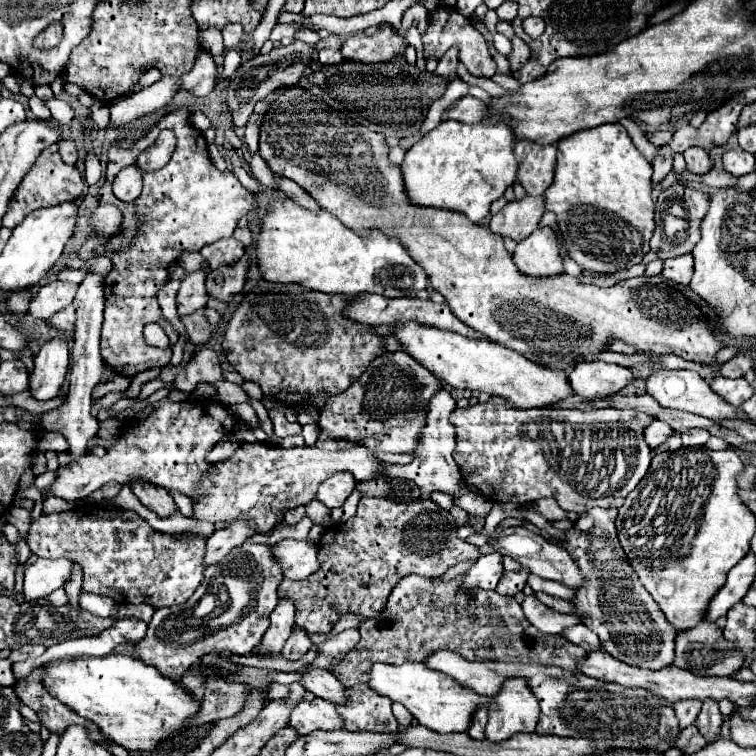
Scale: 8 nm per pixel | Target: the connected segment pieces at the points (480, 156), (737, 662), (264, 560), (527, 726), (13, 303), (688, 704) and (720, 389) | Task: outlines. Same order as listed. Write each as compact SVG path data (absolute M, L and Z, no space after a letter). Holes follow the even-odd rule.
M441 121L419 143L415 143L401 163L407 193L415 205L455 209L465 213L473 223L489 213L493 201L503 197L505 189L513 185L519 161L513 151L515 133L507 123L461 123Z
M701 621L699 625L677 633L675 639L675 665L687 669L695 675L733 675L743 667L743 659L737 655L737 649L721 637L721 629L715 623Z
M243 543L231 549L223 561L205 569L205 581L191 601L181 607L163 607L155 611L145 639L135 645L133 657L155 667L163 677L177 681L203 653L229 649L239 655L249 655L267 631L269 613L279 599L277 587L281 581L283 573L273 555L273 545ZM201 605L205 607L203 613L199 609Z
M509 677L489 707L485 735L489 741L503 741L517 731L533 733L539 717L539 705L525 677Z
M19 291L19 293L11 293L11 295L7 297L7 301L9 301L9 309L11 309L13 313L17 313L19 317L23 317L25 309L29 309L31 293L29 293L29 291Z
M683 699L683 701L677 701L673 705L675 709L675 715L677 715L677 721L679 721L679 729L685 729L689 725L695 723L699 711L701 711L701 701L695 701L695 699Z
M719 373L711 377L711 389L733 407L739 407L753 395L753 387L745 379L729 379Z

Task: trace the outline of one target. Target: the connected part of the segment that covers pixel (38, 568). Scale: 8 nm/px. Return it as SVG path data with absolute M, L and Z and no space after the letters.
M67 557L37 559L25 571L25 587L23 587L25 599L27 601L43 599L55 589L65 587L65 583L71 579L73 569L75 569L75 561Z

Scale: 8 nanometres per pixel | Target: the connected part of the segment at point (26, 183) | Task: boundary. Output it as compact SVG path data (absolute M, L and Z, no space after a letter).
M51 145L45 151L41 151L41 155L37 157L33 167L23 177L17 191L13 193L13 197L9 201L9 207L7 207L7 213L3 217L3 227L15 229L35 209L55 207L55 205L67 203L67 201L75 201L77 197L81 197L83 189L85 189L85 183L83 183L83 177L79 173L79 169L63 163L63 159L57 151L57 145Z

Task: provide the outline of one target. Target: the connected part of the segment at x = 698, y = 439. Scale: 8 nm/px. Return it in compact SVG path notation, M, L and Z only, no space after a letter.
M689 429L681 435L681 439L683 439L683 447L701 447L707 443L709 431L707 429Z

